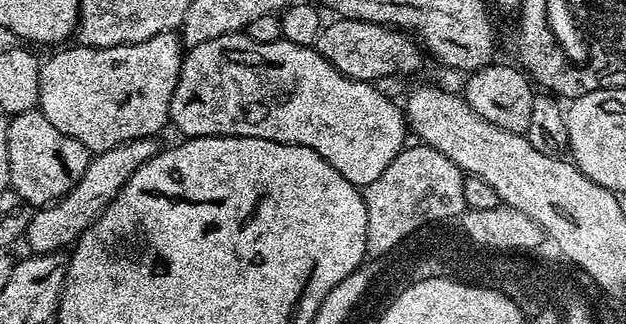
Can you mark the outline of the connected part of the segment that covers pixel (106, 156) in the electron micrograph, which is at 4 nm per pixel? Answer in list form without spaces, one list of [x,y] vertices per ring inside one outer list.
[[[155,138],[135,139],[114,145],[114,149],[95,152],[89,158],[86,173],[78,177],[78,185],[74,185],[74,189],[70,189],[70,193],[63,195],[57,203],[41,207],[33,214],[23,238],[23,242],[28,243],[27,250],[34,255],[45,255],[71,248],[82,232],[104,212],[106,205],[114,201],[122,185],[126,185],[126,181],[130,181],[130,177],[134,177],[134,173],[138,173],[138,169],[142,169],[142,165],[146,165],[146,161],[156,155],[156,142]]]

